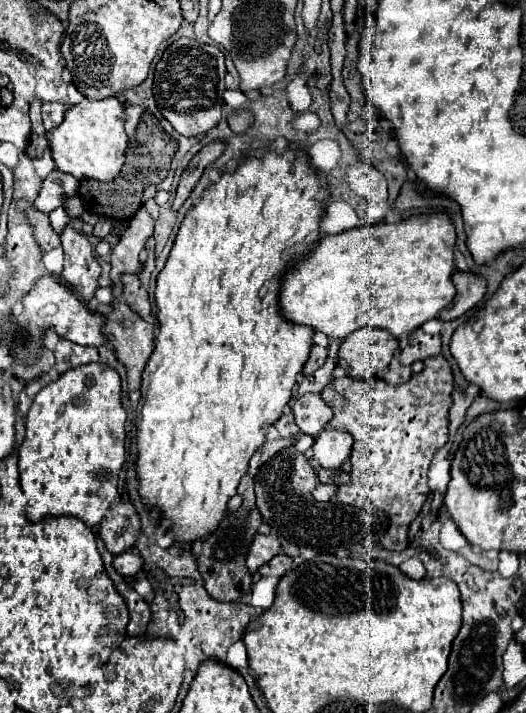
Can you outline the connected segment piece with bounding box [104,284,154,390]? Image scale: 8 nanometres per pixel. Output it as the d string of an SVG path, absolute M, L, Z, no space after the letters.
M112 286L112 306L114 310L110 314L106 314L106 320L104 320L104 332L108 336L108 342L114 346L114 354L116 358L126 366L126 374L128 374L128 388L130 390L136 390L140 388L140 376L142 376L142 370L152 354L152 346L154 346L154 336L152 336L152 330L154 330L154 324L150 322L144 322L134 310L128 308L128 304L122 300L122 290L120 286Z

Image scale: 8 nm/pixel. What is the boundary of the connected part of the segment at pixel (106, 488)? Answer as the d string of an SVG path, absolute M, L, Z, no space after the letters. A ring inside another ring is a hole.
M102 364L78 366L36 394L26 416L26 436L18 450L20 488L30 506L30 522L50 516L74 516L88 526L100 524L106 510L118 496L118 474L126 458L124 424L126 410L120 402L120 376L114 368Z

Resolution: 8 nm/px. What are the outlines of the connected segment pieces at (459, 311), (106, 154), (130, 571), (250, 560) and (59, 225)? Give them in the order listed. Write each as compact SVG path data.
M454 272L452 276L452 284L456 286L456 296L450 302L448 308L442 308L442 312L438 314L438 318L442 322L448 320L456 320L460 316L464 316L468 310L476 308L486 292L486 282L470 272Z
M84 98L66 112L64 122L58 128L50 130L48 140L52 158L60 172L72 174L78 180L90 178L98 182L110 182L120 174L126 160L124 154L128 136L124 132L124 104L118 98Z
M124 552L114 556L114 568L122 576L134 576L142 568L142 556L136 552Z
M256 534L250 544L250 554L246 556L246 566L254 574L262 564L274 558L280 552L280 542L272 534Z
M56 208L54 212L50 212L50 222L52 222L54 232L60 234L66 228L66 224L70 222L70 218L68 218L68 214L66 214L64 208Z

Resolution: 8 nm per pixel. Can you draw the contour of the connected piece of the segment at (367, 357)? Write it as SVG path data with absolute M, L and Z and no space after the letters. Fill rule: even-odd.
M382 328L354 330L340 342L338 366L346 370L350 378L374 378L380 370L388 368L398 340Z

